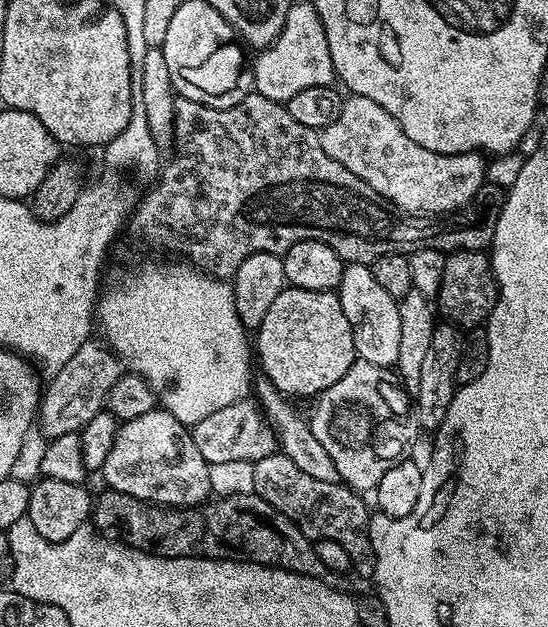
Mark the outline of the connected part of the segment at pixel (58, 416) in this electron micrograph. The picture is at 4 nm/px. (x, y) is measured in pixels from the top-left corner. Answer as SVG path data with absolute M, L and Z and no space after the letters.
M89 338L85 344L78 346L74 358L62 366L62 370L51 373L49 384L45 383L38 405L38 428L44 438L53 440L62 434L79 432L94 418L94 414L105 411L110 386L118 382L122 375L122 360L107 343Z

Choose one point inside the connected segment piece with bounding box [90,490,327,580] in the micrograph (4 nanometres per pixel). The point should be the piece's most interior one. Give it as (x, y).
(239, 526)

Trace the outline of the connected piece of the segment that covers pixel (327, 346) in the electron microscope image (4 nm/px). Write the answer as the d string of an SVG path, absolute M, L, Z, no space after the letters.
M286 286L274 298L262 326L254 332L254 356L263 375L289 398L319 397L357 363L354 334L335 291L319 292Z

